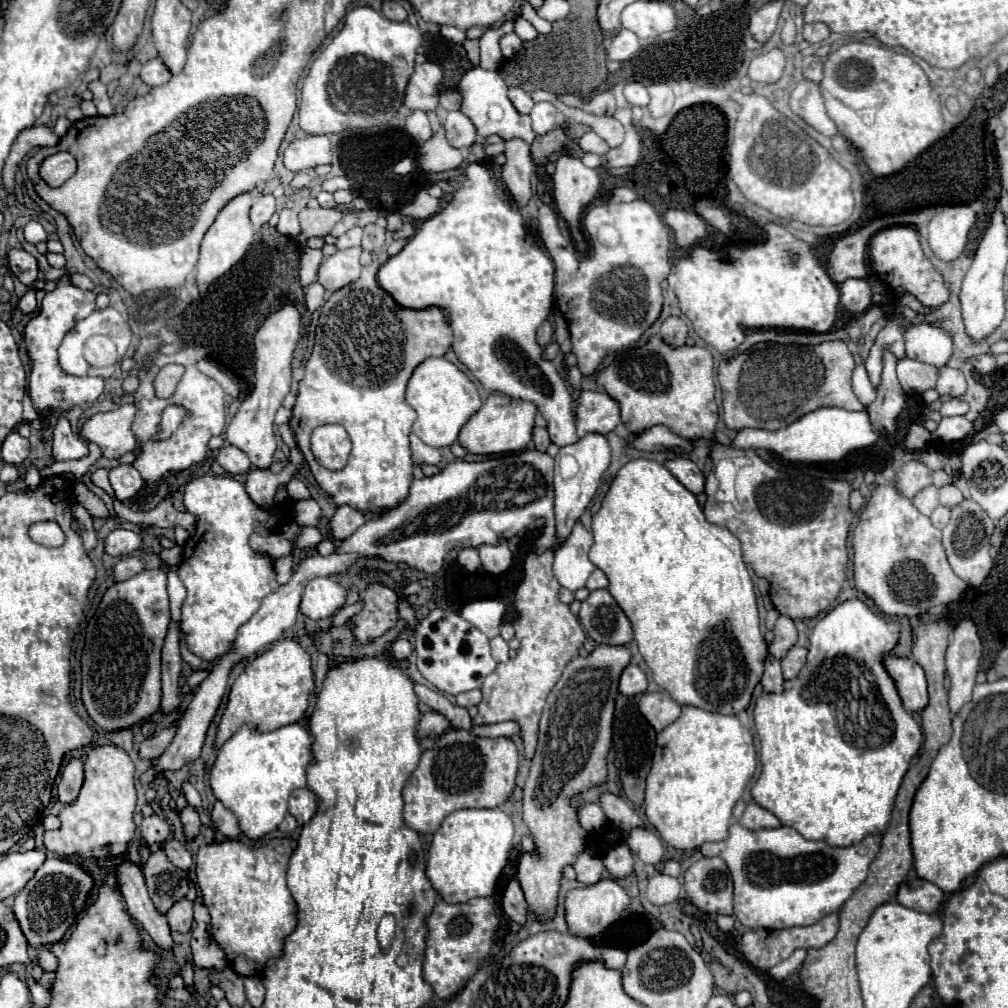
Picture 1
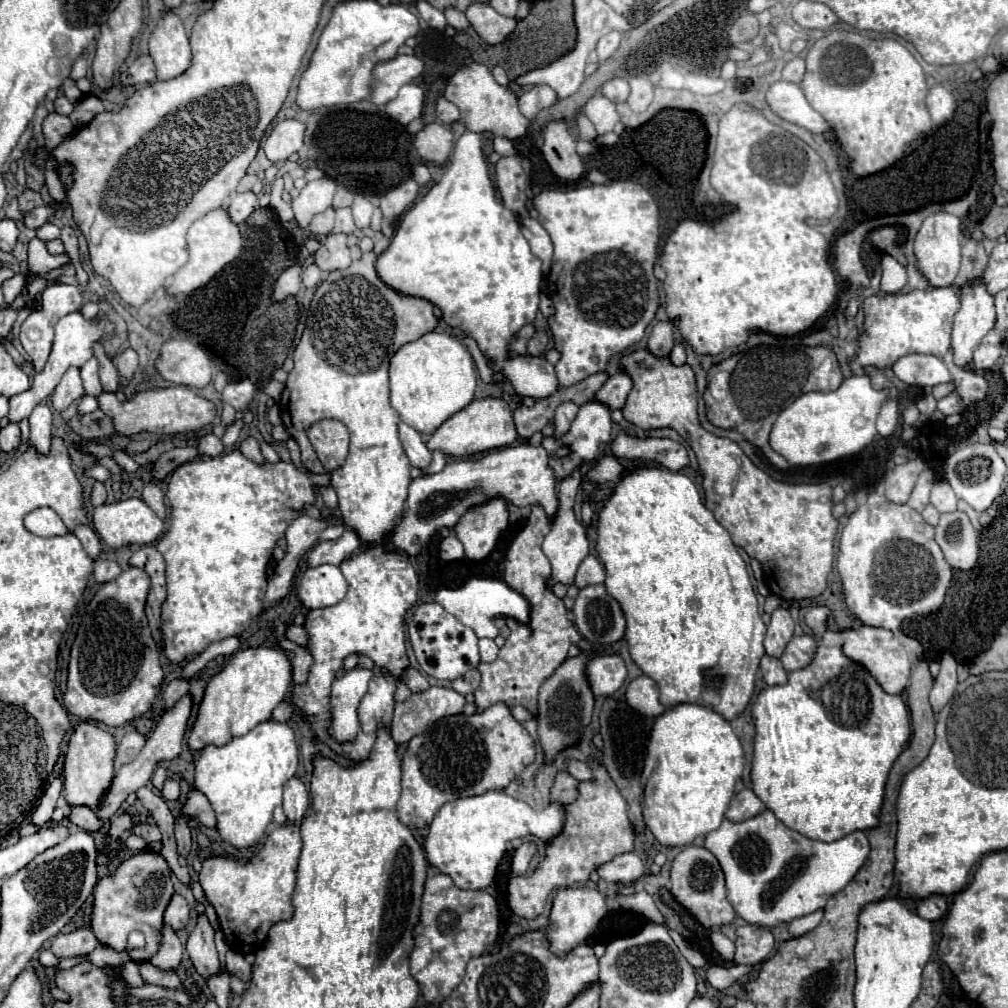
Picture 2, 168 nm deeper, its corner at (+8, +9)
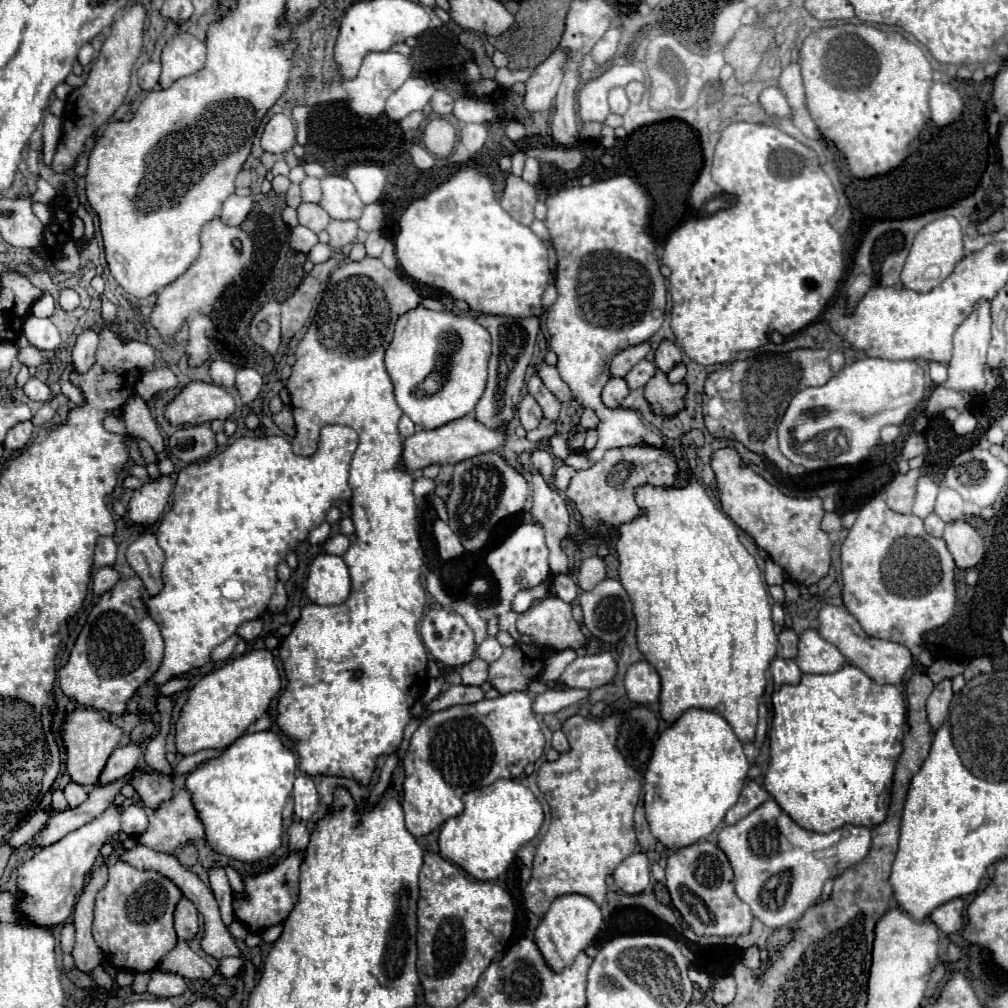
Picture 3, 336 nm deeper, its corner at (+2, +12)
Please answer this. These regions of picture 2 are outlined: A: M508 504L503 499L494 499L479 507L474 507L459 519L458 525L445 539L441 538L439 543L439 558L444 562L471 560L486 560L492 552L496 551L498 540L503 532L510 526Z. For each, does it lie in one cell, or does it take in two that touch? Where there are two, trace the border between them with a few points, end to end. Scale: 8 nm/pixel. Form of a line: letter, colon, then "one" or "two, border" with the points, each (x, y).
A: two, border (452, 530), (462, 545), (466, 558)

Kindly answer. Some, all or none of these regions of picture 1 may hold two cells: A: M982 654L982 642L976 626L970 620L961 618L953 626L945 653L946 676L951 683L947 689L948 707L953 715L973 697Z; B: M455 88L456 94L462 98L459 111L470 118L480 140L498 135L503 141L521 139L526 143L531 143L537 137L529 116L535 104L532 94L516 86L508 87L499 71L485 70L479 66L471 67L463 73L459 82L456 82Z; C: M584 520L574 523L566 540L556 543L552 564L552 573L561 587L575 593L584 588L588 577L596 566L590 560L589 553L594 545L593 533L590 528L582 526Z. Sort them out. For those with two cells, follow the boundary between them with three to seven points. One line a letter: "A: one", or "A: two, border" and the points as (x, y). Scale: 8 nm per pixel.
A: one
B: two, border (509, 87), (507, 90), (509, 101), (519, 111), (528, 115)
C: one

